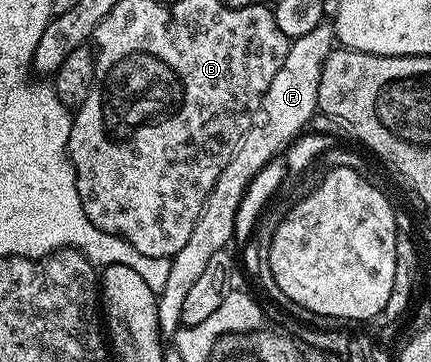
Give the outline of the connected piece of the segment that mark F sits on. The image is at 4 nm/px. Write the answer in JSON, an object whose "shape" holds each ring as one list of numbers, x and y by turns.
{"shape":[[325,21,311,29,311,33,290,42,287,57,283,57,283,65,279,65,279,73,275,73,271,85,267,85,267,93,263,93,263,101,259,101,259,109,255,109,251,125,247,125,247,133,243,133,243,141,239,141,223,173,219,173,195,221,195,229,191,229,191,237,187,237,187,245,183,245,183,249,169,260,167,285,159,289,157,299,157,320,164,338,169,339,177,329,180,330,183,302,187,301,191,285,195,285,203,269,207,269,211,257,234,242,236,213,252,179,268,162,288,149,290,143,302,134,308,119,319,111,319,77,334,48,335,32]]}

